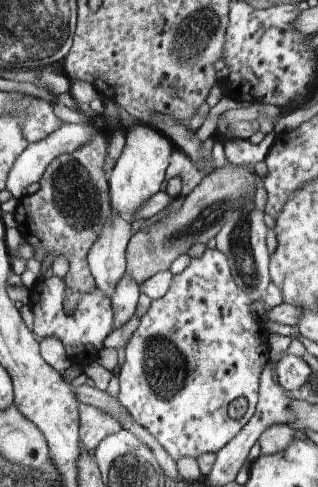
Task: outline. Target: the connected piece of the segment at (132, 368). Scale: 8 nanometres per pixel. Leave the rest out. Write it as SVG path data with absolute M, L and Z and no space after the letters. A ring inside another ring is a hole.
M216 248L207 249L200 258L192 259L190 265L181 274L175 275L172 288L164 297L152 301L149 310L139 321L138 330L125 347L125 361L119 372L120 391L118 399L136 421L160 441L160 444L176 462L184 457L197 458L200 455L206 455L206 453L217 454L242 432L250 420L250 415L254 413L256 393L258 393L258 375L268 361L268 345L266 335L262 331L262 325L254 319L252 306L252 299L234 280L229 258ZM244 397L246 397L247 411L240 419L232 417L229 411L230 405L235 400Z

